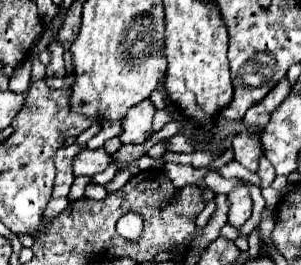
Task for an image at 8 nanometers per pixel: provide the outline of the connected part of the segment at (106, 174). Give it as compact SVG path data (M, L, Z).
M111 155L111 162L108 168L104 172L92 176L91 181L93 183L105 186L109 181L113 179L116 173L116 165L114 163L113 156Z

